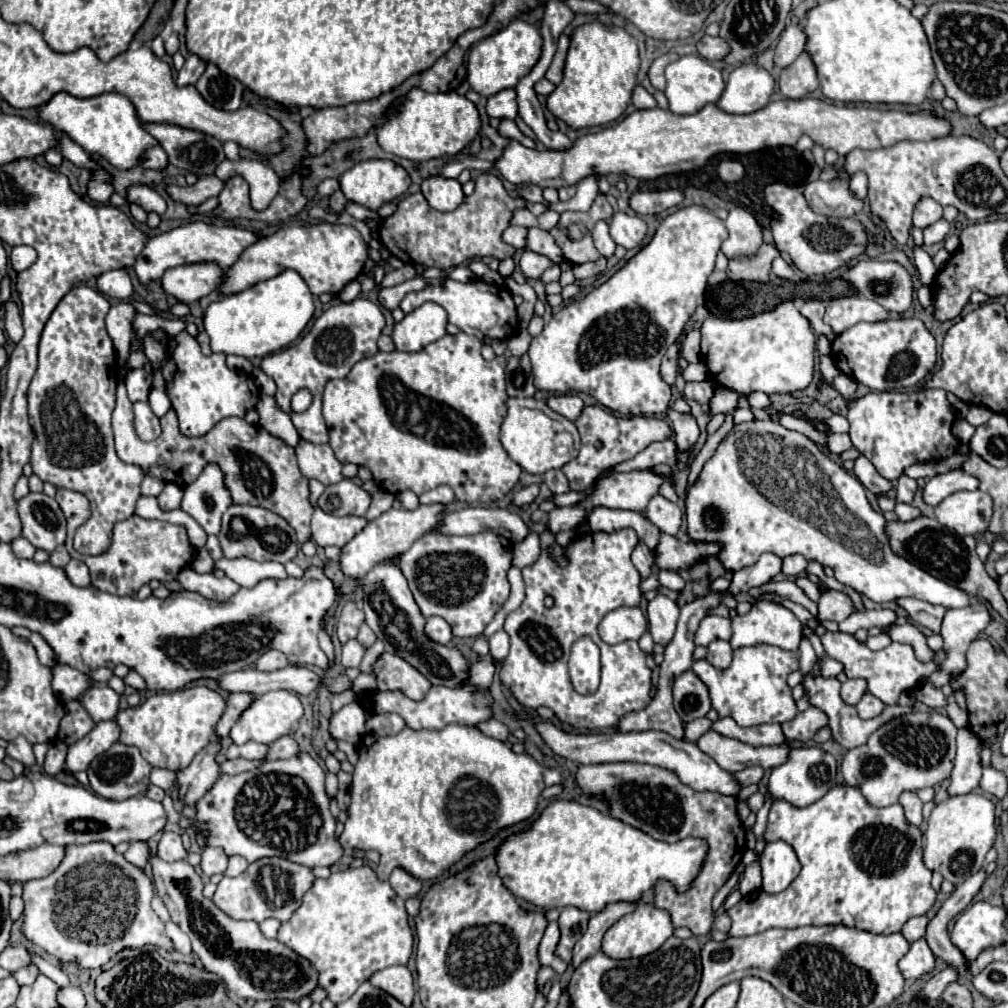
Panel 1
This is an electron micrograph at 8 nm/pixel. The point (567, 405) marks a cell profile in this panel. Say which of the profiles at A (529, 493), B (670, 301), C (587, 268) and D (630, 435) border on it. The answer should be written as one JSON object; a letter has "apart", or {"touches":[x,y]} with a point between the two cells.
{"A":"apart","B":{"touches":[563,394]},"C":"apart","D":{"touches":[579,414]}}

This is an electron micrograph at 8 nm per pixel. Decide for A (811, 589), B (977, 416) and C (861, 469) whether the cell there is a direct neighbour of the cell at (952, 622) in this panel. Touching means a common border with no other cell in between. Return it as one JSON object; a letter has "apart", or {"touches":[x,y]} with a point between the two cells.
{"A":"apart","B":"apart","C":"apart"}

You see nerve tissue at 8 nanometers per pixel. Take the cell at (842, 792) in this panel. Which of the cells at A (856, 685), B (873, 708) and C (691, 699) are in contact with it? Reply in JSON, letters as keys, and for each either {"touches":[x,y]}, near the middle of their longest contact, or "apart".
{"A":"apart","B":"apart","C":"apart"}

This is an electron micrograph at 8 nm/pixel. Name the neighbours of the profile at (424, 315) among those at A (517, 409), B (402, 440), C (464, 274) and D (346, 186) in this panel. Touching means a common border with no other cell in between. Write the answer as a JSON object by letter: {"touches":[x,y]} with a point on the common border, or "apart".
{"A":"apart","B":{"touches":[422,347]},"C":"apart","D":"apart"}

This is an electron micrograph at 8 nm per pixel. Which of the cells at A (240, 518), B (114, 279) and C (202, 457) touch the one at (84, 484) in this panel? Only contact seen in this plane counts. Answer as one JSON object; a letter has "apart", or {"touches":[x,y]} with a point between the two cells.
{"A":"apart","B":{"touches":[104,294]},"C":{"touches":[114,439]}}

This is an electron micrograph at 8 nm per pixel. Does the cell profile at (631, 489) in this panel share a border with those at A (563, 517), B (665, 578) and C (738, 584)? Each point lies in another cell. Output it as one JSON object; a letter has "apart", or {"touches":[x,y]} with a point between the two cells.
{"A":{"touches":[583,507]},"B":"apart","C":"apart"}

